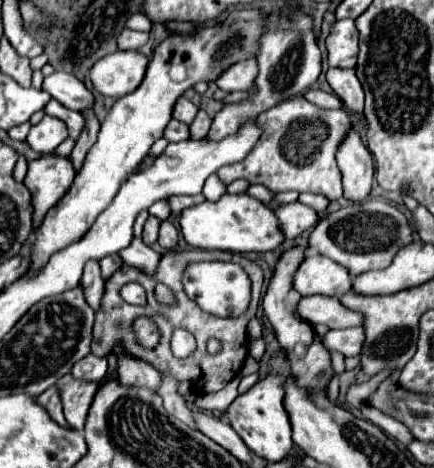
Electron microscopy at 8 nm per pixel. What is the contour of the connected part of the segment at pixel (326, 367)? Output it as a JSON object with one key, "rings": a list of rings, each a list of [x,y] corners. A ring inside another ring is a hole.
{"rings":[[[298,246],[286,250],[282,254],[282,258],[276,264],[274,276],[270,280],[268,292],[264,296],[262,308],[264,308],[264,314],[268,316],[268,320],[270,320],[272,328],[274,328],[274,334],[276,334],[280,346],[286,352],[286,360],[288,360],[288,364],[292,368],[296,384],[300,388],[308,390],[308,392],[326,392],[328,382],[334,376],[334,370],[332,370],[332,364],[330,364],[330,352],[328,352],[328,348],[324,348],[322,338],[314,332],[314,328],[306,320],[302,320],[298,316],[298,312],[296,312],[296,306],[298,306],[302,296],[292,288],[292,274],[300,266],[302,258],[304,258],[304,248],[298,248]]]}

